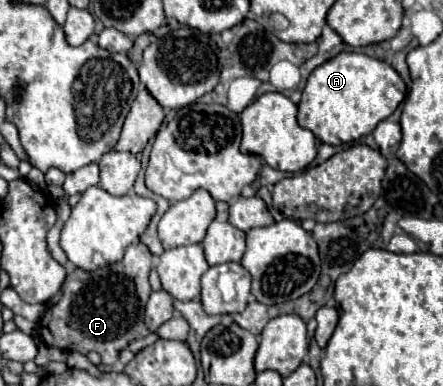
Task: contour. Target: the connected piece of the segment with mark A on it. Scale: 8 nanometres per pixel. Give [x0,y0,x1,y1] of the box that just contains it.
[297,53,405,145]

